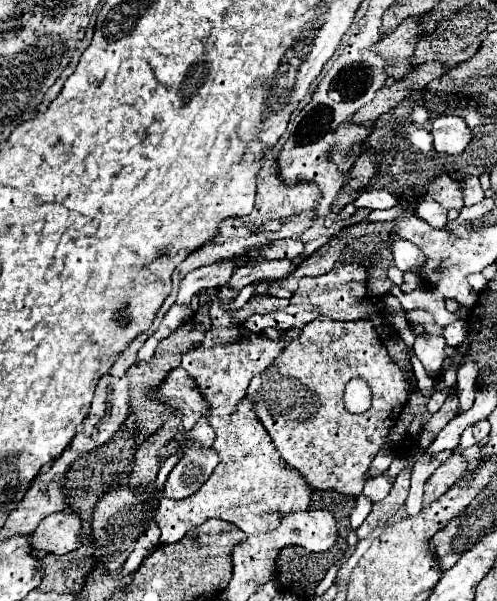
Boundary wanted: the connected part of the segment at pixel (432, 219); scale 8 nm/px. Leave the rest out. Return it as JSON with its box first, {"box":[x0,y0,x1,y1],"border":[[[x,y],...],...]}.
{"box":[418,195,448,227],"border":[[[424,195],[418,201],[418,215],[422,219],[426,219],[432,227],[444,227],[448,217],[446,217],[446,209],[440,207],[438,203],[434,203],[434,199],[430,199],[430,195]]]}

